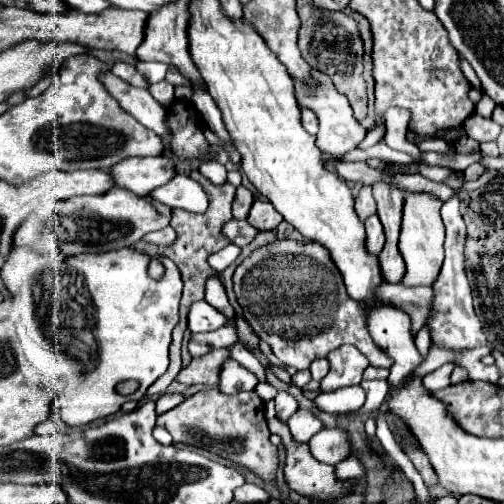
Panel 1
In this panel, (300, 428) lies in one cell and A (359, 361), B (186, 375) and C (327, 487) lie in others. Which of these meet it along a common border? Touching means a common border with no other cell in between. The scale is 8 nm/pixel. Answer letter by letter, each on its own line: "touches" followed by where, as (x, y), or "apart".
A: apart
B: apart
C: touches (292, 436)

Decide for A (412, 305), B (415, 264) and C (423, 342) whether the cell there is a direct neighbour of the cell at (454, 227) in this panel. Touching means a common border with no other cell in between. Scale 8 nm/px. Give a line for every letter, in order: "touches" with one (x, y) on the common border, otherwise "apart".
A: touches (429, 304)
B: touches (443, 244)
C: touches (428, 333)

